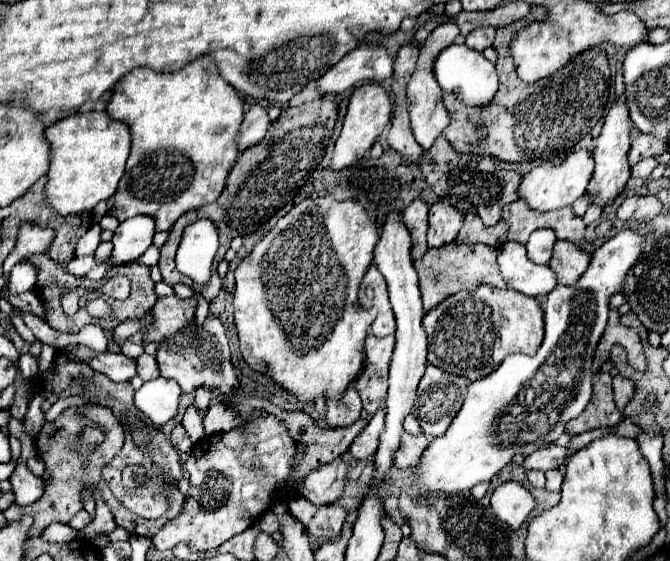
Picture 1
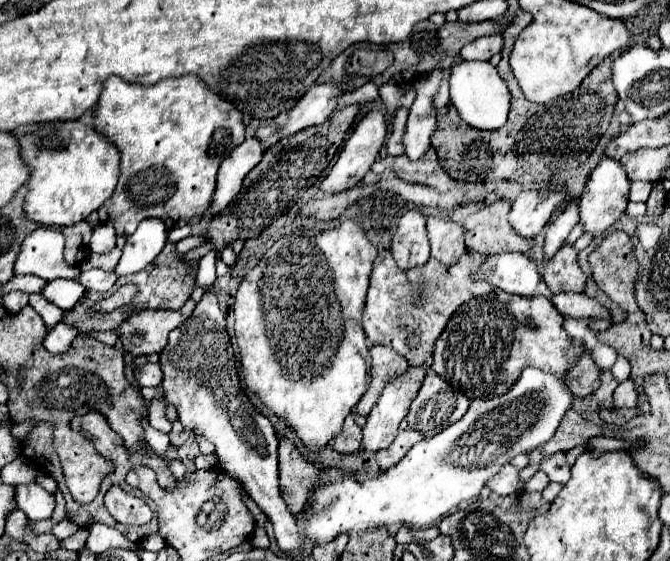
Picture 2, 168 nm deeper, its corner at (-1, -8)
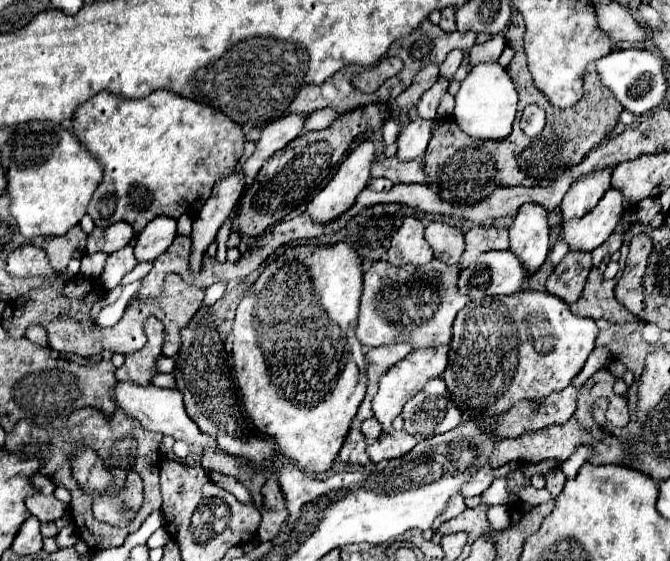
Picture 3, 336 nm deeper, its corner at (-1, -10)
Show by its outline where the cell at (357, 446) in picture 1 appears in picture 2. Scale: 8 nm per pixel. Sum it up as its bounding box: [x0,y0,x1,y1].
[363,366,425,452]

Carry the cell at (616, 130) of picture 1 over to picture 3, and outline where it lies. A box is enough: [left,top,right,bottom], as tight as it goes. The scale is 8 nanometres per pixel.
[559,188,623,252]

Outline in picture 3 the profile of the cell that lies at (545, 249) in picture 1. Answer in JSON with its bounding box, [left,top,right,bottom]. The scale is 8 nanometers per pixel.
[561,168,613,222]

